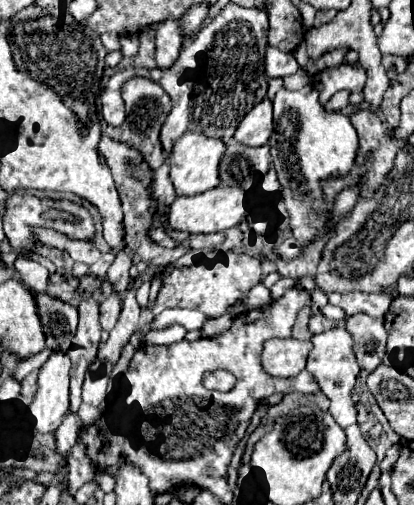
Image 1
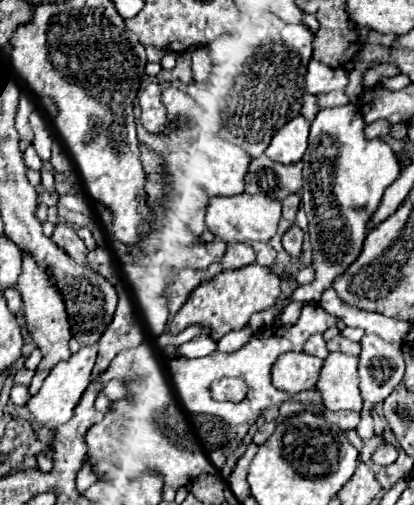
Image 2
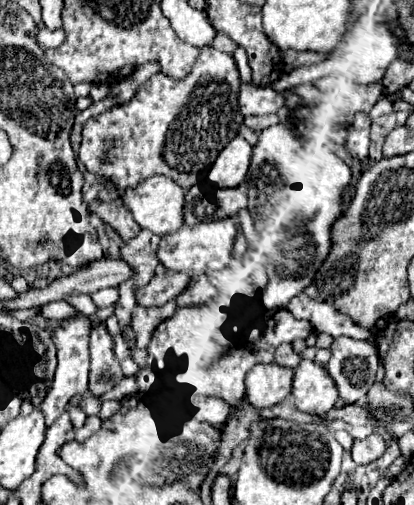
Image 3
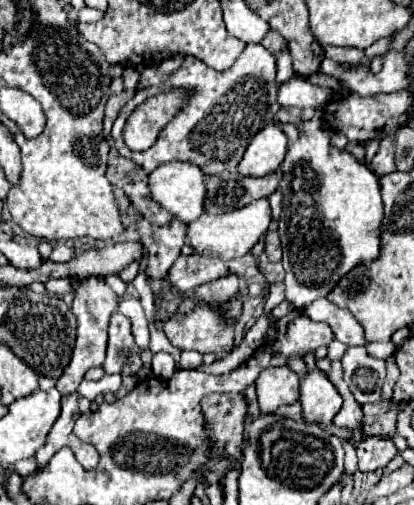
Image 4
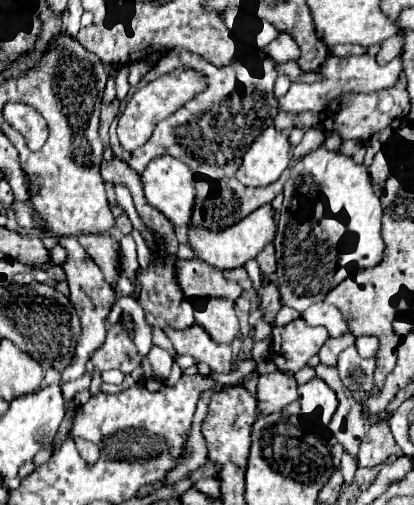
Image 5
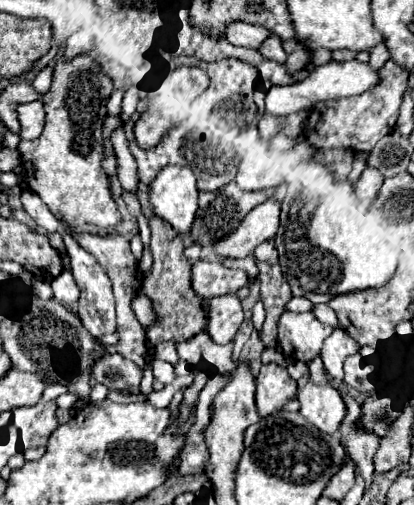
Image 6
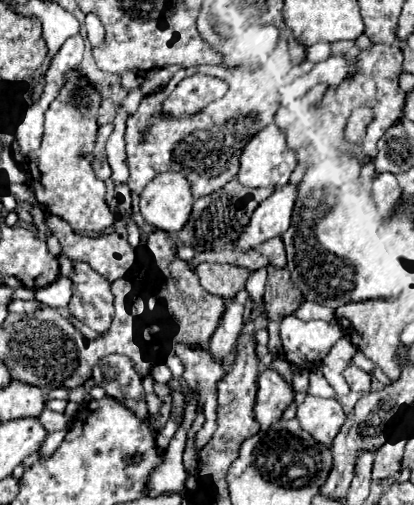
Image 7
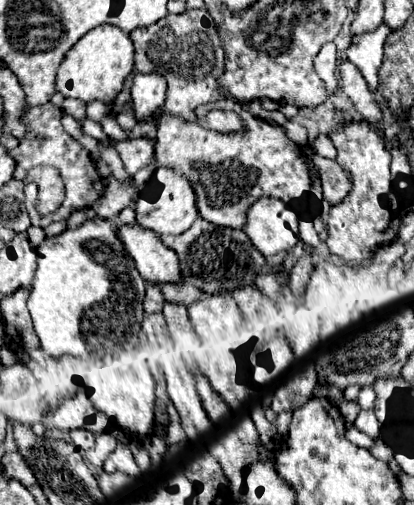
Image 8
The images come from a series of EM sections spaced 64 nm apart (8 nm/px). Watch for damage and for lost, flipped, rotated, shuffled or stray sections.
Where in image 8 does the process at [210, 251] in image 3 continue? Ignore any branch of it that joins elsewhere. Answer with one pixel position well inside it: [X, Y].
[156, 264]

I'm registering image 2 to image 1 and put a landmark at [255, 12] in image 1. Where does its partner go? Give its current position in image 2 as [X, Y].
[297, 22]

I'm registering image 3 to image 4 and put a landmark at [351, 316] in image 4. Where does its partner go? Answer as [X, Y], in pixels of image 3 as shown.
[335, 310]

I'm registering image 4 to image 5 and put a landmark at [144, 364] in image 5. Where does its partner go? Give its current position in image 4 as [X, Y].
[145, 368]

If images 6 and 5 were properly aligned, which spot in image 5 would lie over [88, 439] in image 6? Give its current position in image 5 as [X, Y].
[89, 434]

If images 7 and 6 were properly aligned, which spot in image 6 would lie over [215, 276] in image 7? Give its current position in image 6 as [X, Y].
[213, 277]

